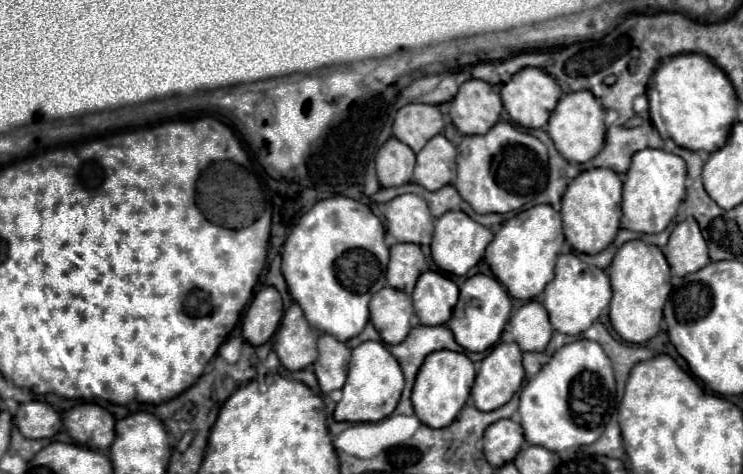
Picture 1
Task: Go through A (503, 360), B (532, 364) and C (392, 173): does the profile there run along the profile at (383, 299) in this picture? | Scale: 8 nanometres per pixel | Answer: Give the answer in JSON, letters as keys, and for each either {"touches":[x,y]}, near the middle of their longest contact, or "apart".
{"A":"apart","B":"apart","C":"apart"}

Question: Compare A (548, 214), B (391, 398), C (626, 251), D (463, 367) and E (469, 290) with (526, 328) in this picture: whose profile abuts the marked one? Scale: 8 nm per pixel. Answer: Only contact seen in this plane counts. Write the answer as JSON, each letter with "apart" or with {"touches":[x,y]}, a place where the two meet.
{"A":{"touches":[529,300]},"B":"apart","C":"apart","D":"apart","E":{"touches":[509,317]}}

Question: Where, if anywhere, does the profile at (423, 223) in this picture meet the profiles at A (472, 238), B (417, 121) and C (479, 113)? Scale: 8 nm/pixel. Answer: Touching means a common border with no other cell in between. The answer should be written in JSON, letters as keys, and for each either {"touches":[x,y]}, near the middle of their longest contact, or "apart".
{"A":{"touches":[433,231]},"B":"apart","C":"apart"}

